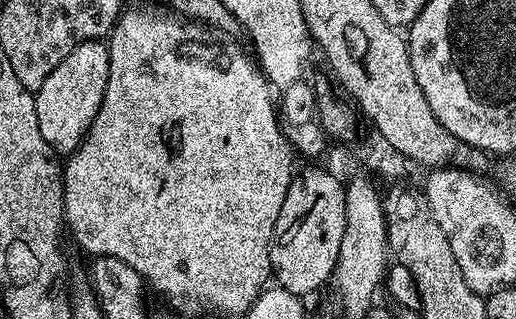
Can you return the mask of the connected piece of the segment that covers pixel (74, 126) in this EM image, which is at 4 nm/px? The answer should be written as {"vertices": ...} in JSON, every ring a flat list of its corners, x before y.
{"vertices":[[89,39,44,80,44,85,40,85,38,91,33,92,34,104,36,105,36,125,40,129,40,134,44,141,59,157,69,157,82,144,82,138,90,131,92,121,96,113,100,113,100,105,104,101,104,89,108,85,108,69,110,68,110,49,101,39]]}

